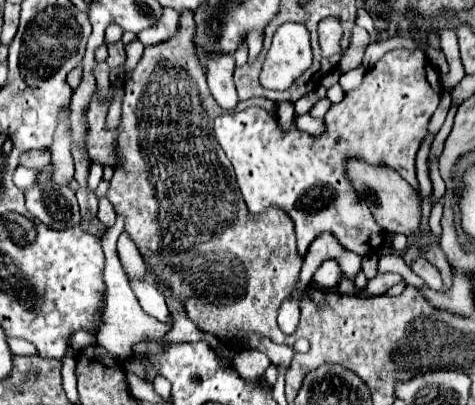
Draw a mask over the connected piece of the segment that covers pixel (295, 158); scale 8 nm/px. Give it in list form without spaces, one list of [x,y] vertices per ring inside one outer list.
[[[394,49],[394,51],[388,51],[388,53],[364,75],[362,85],[360,85],[358,89],[352,89],[350,93],[346,93],[340,103],[330,105],[330,109],[328,109],[328,113],[326,113],[326,119],[324,119],[324,121],[326,121],[326,131],[324,131],[320,137],[312,137],[312,135],[300,131],[300,129],[296,127],[296,121],[290,123],[290,129],[282,129],[280,121],[278,121],[272,113],[268,113],[266,109],[262,109],[262,107],[248,107],[248,109],[244,109],[244,111],[234,111],[234,113],[224,113],[224,115],[220,115],[220,117],[214,121],[214,135],[216,135],[220,147],[224,149],[226,157],[230,159],[230,163],[232,163],[232,167],[234,167],[236,181],[238,181],[238,185],[240,185],[240,191],[242,191],[242,195],[244,195],[244,201],[246,201],[246,205],[248,205],[248,211],[250,211],[250,213],[262,213],[262,211],[266,211],[268,207],[280,207],[280,209],[284,209],[286,215],[288,215],[288,217],[292,219],[292,223],[294,223],[294,231],[296,231],[296,239],[298,239],[298,253],[300,253],[302,257],[306,255],[306,253],[302,253],[302,245],[310,245],[312,239],[316,239],[316,237],[318,237],[320,233],[324,233],[324,231],[336,235],[336,239],[340,242],[340,245],[344,245],[344,249],[348,249],[348,251],[358,251],[360,257],[366,257],[368,253],[374,253],[382,246],[386,233],[384,233],[384,229],[376,223],[376,219],[374,219],[372,211],[366,207],[366,203],[356,195],[356,191],[352,191],[352,183],[348,183],[348,169],[346,169],[346,163],[354,157],[354,159],[364,159],[366,163],[372,163],[372,165],[386,165],[386,167],[392,167],[394,171],[398,171],[398,175],[400,175],[402,179],[406,179],[412,187],[418,187],[416,171],[414,171],[414,159],[416,159],[418,147],[420,147],[422,139],[426,137],[426,125],[428,125],[428,121],[430,121],[434,109],[438,107],[440,93],[442,93],[442,83],[440,83],[438,71],[434,69],[434,65],[432,65],[432,69],[430,69],[430,61],[424,57],[424,53],[420,53],[418,49]]]

